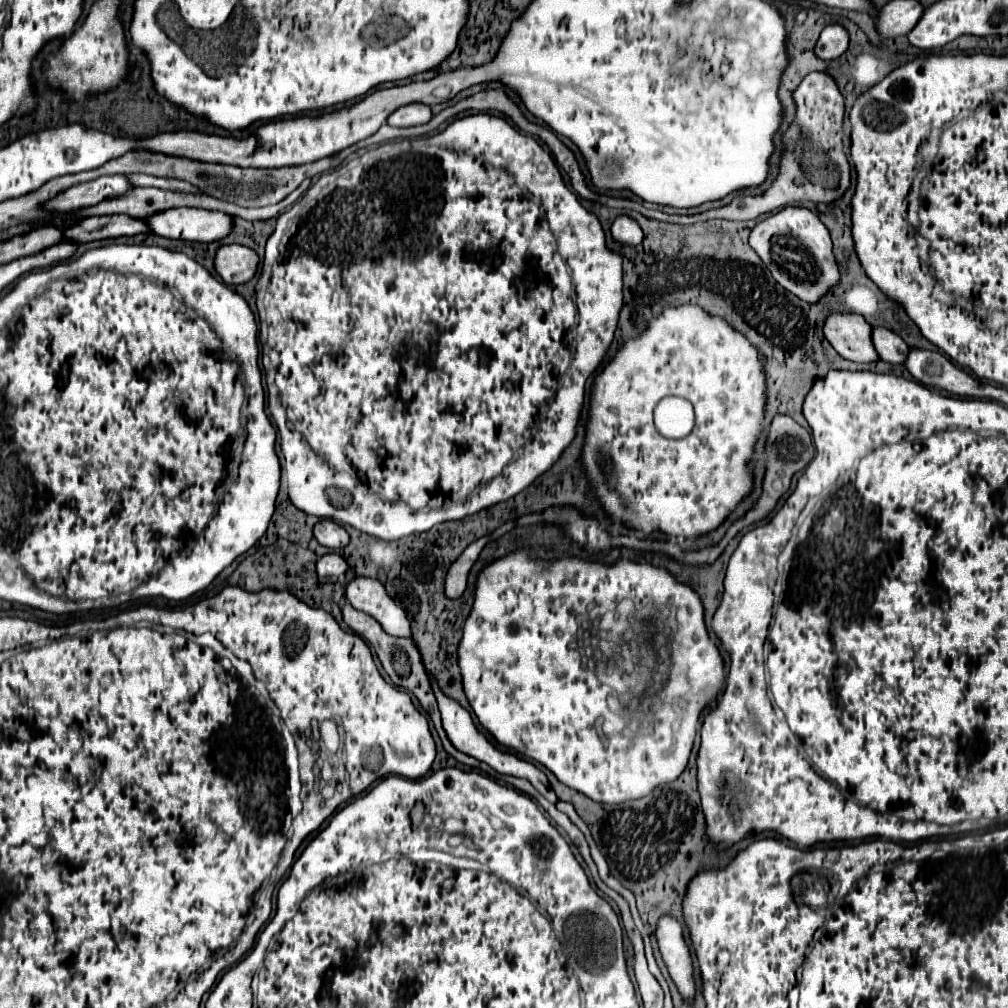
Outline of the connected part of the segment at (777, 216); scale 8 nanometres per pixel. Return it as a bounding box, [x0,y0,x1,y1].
[748,206,838,302]

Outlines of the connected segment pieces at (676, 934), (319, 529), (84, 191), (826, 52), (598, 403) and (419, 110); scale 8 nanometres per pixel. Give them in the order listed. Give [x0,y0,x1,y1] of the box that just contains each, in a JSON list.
[[658,916,694,1000],[314,520,348,548],[46,174,134,210],[814,24,848,60],[584,304,766,540],[388,102,432,126]]

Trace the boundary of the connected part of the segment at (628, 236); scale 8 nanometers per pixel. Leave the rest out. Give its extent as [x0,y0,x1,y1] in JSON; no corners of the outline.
[610,214,644,244]

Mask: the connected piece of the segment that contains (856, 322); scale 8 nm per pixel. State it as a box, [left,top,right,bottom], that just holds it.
[824,312,878,362]

